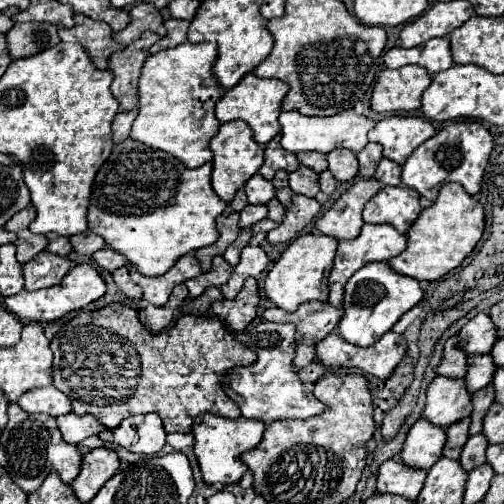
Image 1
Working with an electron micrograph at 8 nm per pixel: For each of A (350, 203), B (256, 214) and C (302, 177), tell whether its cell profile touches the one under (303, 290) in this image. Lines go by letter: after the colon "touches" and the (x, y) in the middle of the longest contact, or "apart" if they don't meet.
A: touches (329, 236)
B: apart
C: apart

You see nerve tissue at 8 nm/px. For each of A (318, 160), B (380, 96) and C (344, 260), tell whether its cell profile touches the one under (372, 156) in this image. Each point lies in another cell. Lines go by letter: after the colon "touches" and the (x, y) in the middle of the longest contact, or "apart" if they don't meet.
A: apart
B: apart
C: apart

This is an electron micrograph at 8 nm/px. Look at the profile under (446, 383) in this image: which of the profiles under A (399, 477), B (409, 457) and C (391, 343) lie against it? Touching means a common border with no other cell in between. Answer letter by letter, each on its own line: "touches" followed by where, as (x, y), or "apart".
A: apart
B: touches (433, 422)
C: apart

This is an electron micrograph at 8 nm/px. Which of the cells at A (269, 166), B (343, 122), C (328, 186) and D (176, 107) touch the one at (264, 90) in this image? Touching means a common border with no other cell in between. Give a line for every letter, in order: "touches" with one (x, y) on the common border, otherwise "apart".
A: touches (271, 138)
B: touches (279, 122)
C: apart
D: touches (215, 106)

